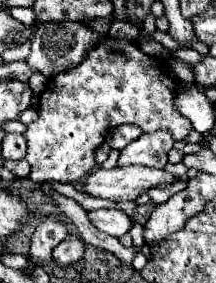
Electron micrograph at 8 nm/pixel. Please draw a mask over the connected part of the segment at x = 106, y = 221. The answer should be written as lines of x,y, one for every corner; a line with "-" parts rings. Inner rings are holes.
94,210
94,212
88,212
88,218
90,222
94,222
94,226
110,236
122,236
126,232
130,232
132,228
132,220
128,218
128,214
124,214
122,210

